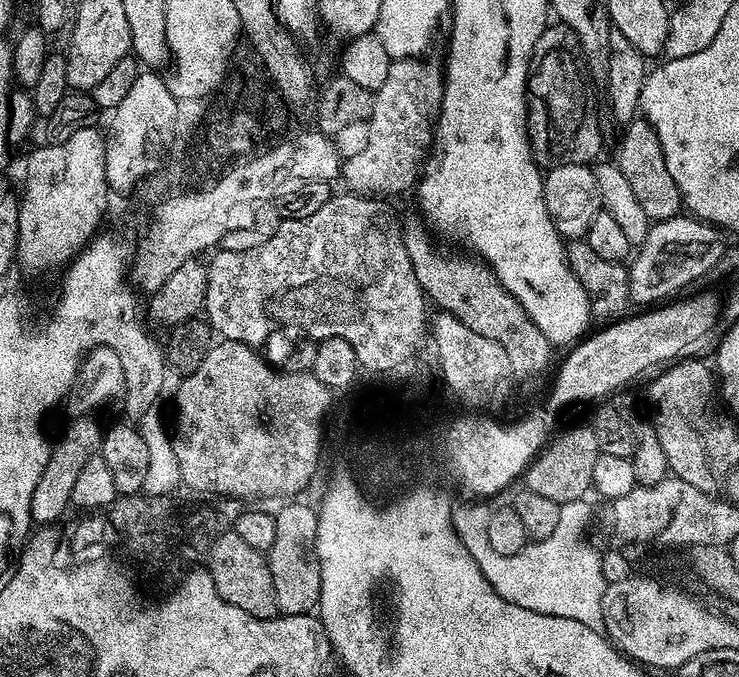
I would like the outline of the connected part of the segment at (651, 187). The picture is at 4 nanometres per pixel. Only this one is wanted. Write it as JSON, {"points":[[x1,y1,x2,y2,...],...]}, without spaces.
{"points":[[643,118,631,120,623,125,620,136,620,146,616,163,622,174,626,174,626,179,630,181,630,186,634,190,638,203,642,210,646,210,649,221,669,220,681,215,682,201,680,191,670,178,670,170,666,170,666,158,662,154,662,142,658,142,658,134,650,122]]}

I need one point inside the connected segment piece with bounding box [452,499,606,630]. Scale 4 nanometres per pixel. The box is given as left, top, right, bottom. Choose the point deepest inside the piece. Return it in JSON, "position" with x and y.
{"position":[561,576]}

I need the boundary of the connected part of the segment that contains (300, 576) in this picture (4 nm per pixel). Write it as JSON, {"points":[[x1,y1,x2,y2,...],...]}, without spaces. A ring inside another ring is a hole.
{"points":[[288,502,281,512,275,513,274,542,266,554,270,566,270,578,274,578,274,598,278,598,278,613,285,616,306,616,317,611,322,590,320,560,316,556,316,539,318,538,318,512,308,504]]}

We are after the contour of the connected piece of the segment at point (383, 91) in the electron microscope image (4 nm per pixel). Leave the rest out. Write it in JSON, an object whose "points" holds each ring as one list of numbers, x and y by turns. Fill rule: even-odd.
{"points":[[409,58,407,60,392,60,388,65,388,73,386,80,382,82,380,88,375,89,372,97,372,113,368,122,368,133,366,134,366,146,363,147,360,153,354,154,354,158,344,160,342,164,342,180,349,184,351,191,356,194,379,194,381,197,390,196,394,192,404,192,413,187,417,183,418,177,422,172,422,165,430,151,432,143,432,133,436,127,436,118,440,115,440,103,444,97,444,74,441,65,436,64,423,64,425,61,420,58]]}

